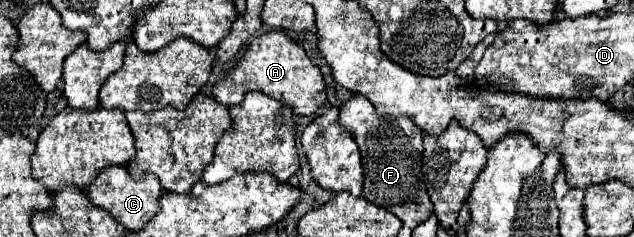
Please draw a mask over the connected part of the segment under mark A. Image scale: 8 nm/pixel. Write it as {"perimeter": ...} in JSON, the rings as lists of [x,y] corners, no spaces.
{"perimeter":[[[268,32],[252,38],[236,66],[214,84],[212,98],[230,108],[234,104],[240,104],[242,96],[250,90],[264,92],[266,96],[290,106],[294,114],[300,116],[314,114],[326,102],[326,82],[320,68],[284,32]]]}

